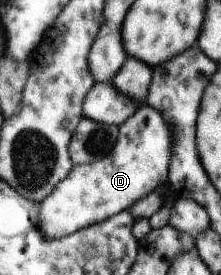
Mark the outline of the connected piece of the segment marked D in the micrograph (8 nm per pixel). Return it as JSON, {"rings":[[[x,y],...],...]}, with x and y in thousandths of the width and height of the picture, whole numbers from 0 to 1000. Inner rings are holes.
{"rings":[[[647,385],[593,429],[575,429],[534,473],[538,509],[493,575],[421,596],[330,604],[303,644],[240,684],[222,716],[176,738],[176,822],[204,865],[285,865],[471,807],[756,655],[774,480],[738,422],[710,422],[701,393]]]}

